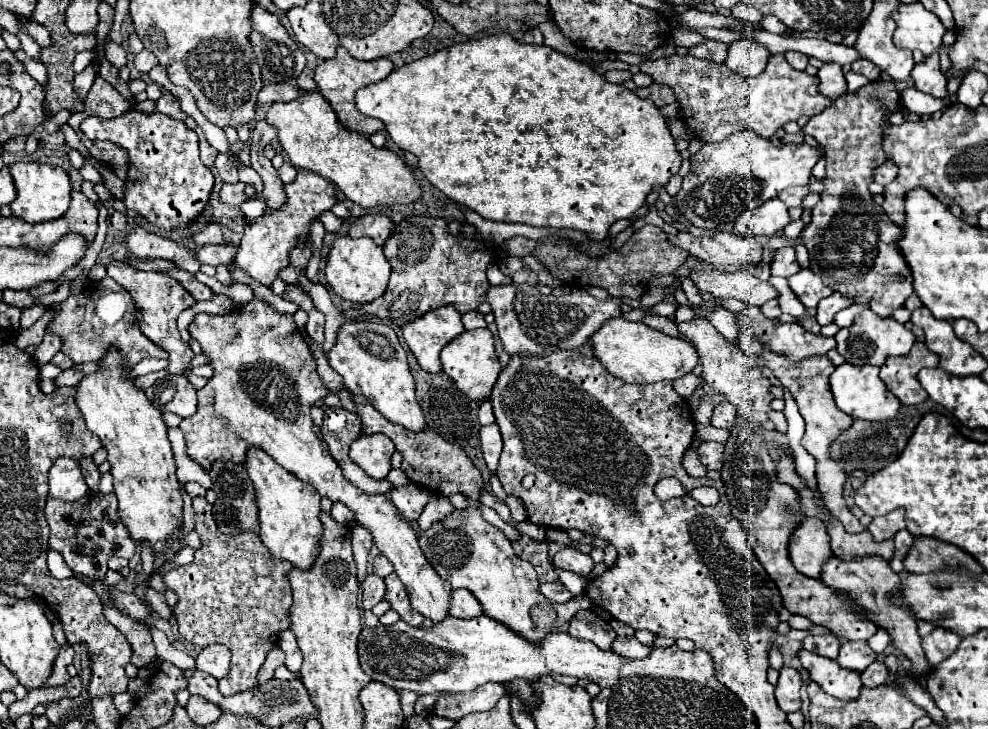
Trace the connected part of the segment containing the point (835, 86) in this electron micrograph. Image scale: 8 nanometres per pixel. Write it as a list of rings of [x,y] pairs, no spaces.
[[[824,64],[818,70],[818,92],[834,100],[846,92],[846,78],[838,64]]]

